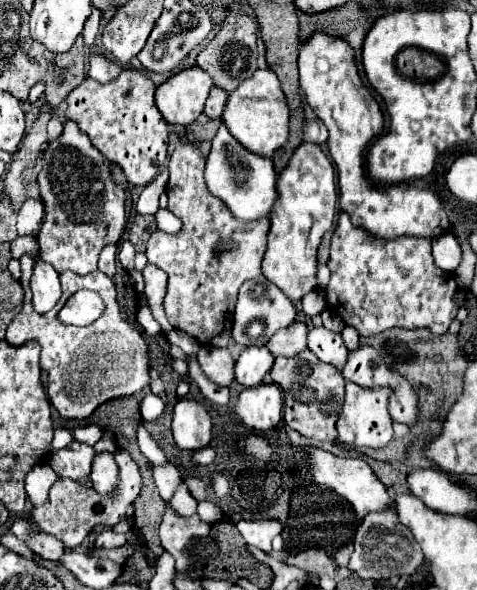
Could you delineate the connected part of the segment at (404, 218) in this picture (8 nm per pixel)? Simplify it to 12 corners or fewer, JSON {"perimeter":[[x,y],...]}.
{"perimeter":[[346,40],[300,46],[298,82],[328,128],[338,202],[374,238],[450,230],[424,180],[362,170],[384,118]]}

